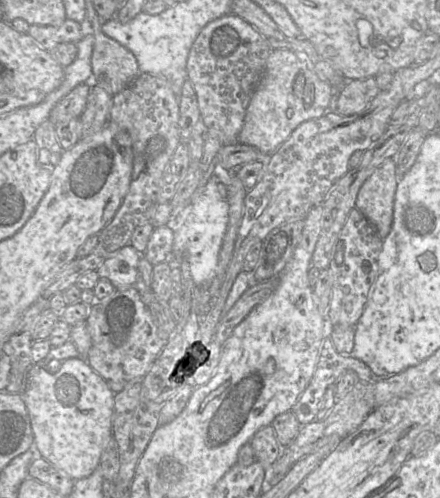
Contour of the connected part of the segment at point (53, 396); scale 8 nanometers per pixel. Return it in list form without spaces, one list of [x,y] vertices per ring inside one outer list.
[[[79,356],[63,361],[62,367],[54,374],[34,364],[22,395],[38,454],[75,481],[90,476],[100,465],[102,453],[112,436],[115,393],[107,382],[92,369],[85,358]]]

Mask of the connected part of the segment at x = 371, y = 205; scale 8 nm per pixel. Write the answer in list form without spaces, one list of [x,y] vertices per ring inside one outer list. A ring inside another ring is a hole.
[[[394,158],[387,159],[361,186],[356,208],[376,228],[381,239],[393,223],[394,198],[399,177]]]

